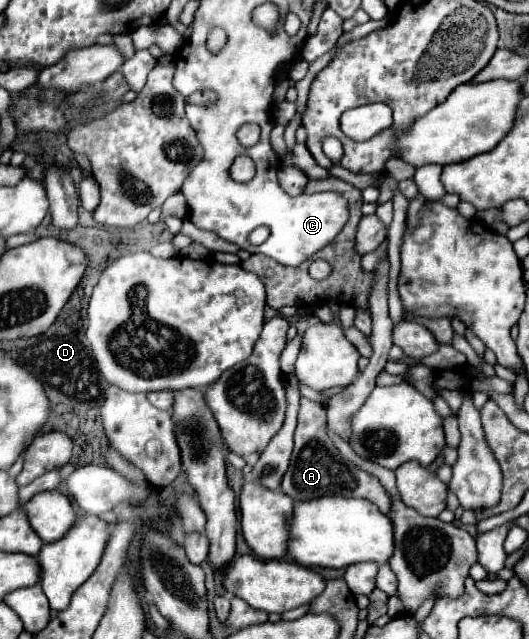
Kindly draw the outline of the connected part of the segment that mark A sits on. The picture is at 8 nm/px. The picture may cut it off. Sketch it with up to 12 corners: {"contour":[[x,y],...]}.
{"contour":[[302,398],[280,490],[294,500],[366,498],[388,514],[380,480],[342,458],[326,408]]}

